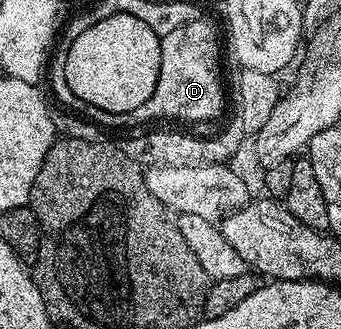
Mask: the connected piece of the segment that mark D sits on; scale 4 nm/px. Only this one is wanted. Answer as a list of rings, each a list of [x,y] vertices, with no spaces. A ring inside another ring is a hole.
[[[205,20],[184,24],[176,32],[168,32],[161,38],[160,72],[152,96],[148,96],[145,106],[138,108],[138,118],[146,118],[153,123],[158,118],[175,118],[178,122],[210,122],[222,114],[222,105],[226,106],[228,94],[224,89],[224,72],[222,62],[218,59],[218,34],[214,26]]]

